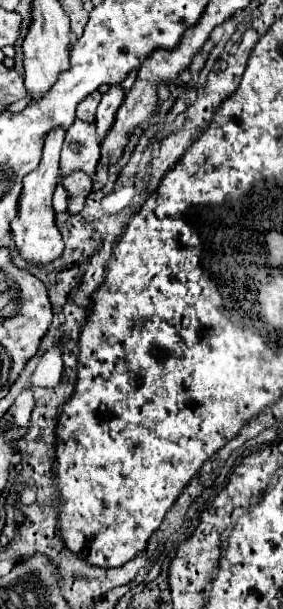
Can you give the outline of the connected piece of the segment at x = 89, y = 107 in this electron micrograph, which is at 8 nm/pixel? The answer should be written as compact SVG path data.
M98 90L88 94L88 98L84 98L84 102L80 102L80 106L76 110L76 116L84 122L94 122L94 114L96 114L96 108L100 104L100 98L102 98L102 94Z

